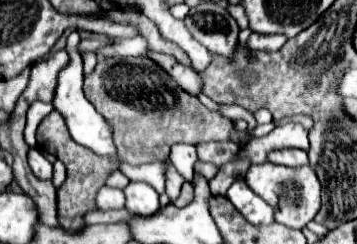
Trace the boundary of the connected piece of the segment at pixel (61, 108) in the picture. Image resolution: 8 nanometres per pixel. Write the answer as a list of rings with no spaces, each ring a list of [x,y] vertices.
[[[72,32],[72,34],[68,36],[66,50],[68,50],[70,60],[68,60],[66,68],[62,68],[62,70],[58,72],[58,80],[56,80],[56,88],[54,88],[52,106],[54,106],[54,110],[58,110],[58,112],[64,116],[66,126],[68,126],[68,132],[70,132],[70,136],[72,136],[78,144],[82,144],[82,146],[94,150],[94,152],[100,154],[100,156],[114,156],[116,148],[114,148],[114,142],[112,142],[110,126],[108,126],[106,120],[96,112],[96,108],[86,100],[86,96],[84,96],[84,92],[82,92],[84,72],[82,72],[82,58],[80,58],[80,54],[78,54],[78,32]]]

